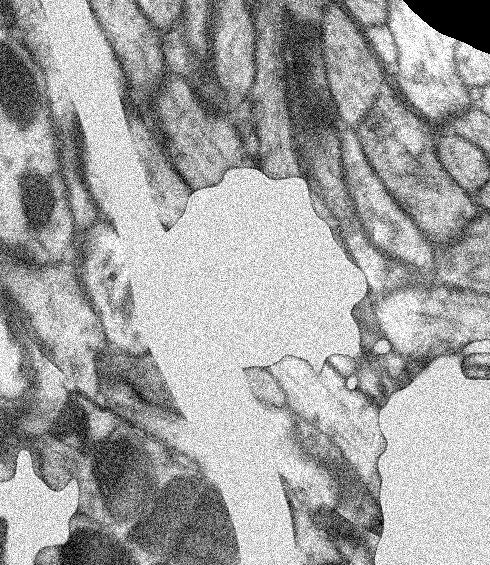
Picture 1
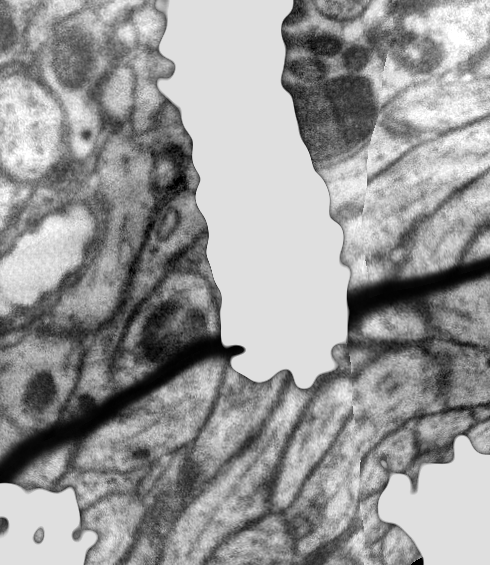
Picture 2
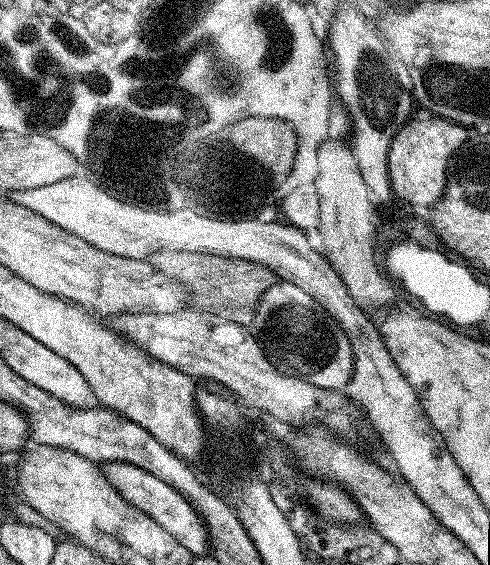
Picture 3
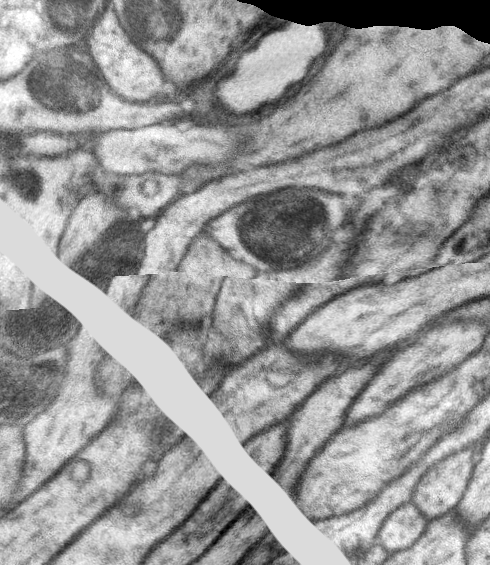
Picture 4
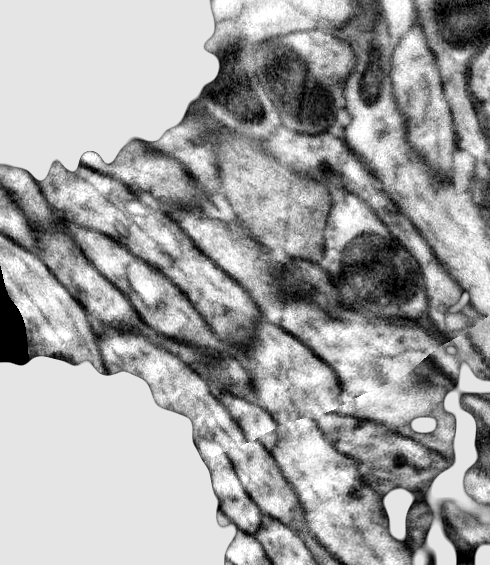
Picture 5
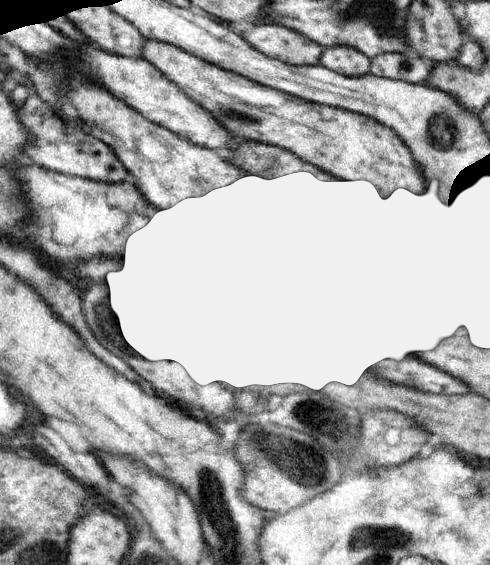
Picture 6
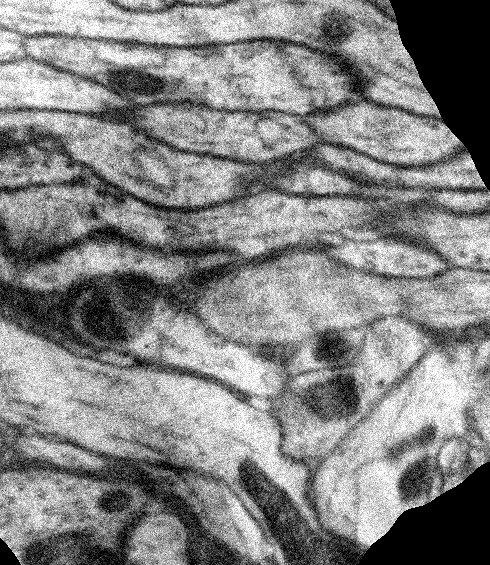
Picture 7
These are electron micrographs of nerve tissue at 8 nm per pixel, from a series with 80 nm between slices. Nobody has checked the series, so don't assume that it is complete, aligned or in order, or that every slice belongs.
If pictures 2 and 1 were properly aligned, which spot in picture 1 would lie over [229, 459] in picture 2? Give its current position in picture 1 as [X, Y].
[292, 164]

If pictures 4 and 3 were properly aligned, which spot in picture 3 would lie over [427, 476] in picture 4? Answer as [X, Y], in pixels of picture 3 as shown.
[89, 559]

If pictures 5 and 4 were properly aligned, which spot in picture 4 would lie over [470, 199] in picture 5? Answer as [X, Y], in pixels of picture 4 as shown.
[239, 118]

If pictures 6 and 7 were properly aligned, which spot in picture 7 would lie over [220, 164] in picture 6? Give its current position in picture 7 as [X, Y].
[155, 136]

